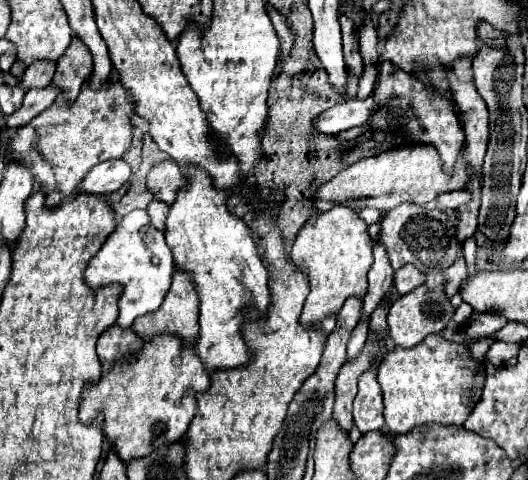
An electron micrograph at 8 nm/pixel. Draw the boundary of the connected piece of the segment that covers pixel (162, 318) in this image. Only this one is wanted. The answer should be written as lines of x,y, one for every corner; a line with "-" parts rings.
174,268
174,274
172,274
172,286
162,302
162,306
156,310
156,312
150,312
146,316
140,316
136,318
132,330
136,334
140,334
144,340
152,338
154,334
178,334
182,336
186,342
194,342
194,338
198,336
198,292
196,292
196,286
192,284
192,278
182,270
182,268

